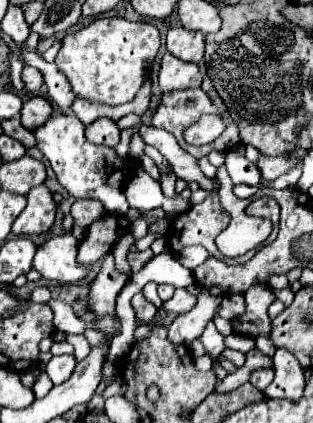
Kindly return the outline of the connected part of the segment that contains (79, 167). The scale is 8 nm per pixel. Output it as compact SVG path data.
M74 114L54 116L44 126L36 128L34 134L38 140L38 150L50 160L50 166L56 172L58 182L74 198L98 198L108 214L126 214L128 204L124 200L122 184L128 172L134 168L134 160L120 160L112 148L90 144L84 138L84 124Z

